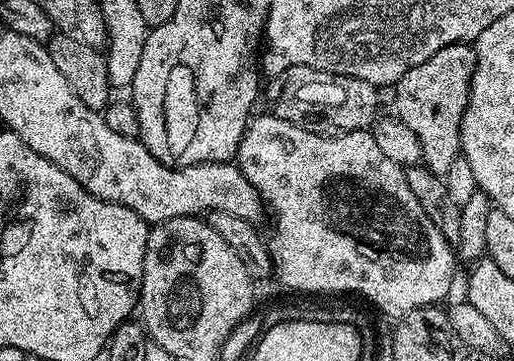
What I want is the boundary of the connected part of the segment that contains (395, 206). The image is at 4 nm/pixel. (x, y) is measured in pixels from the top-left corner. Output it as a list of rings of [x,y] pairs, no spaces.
[[[274,113],[256,114],[247,124],[247,132],[239,142],[237,166],[243,170],[244,177],[251,182],[253,189],[263,199],[264,204],[275,214],[275,228],[271,231],[271,239],[266,240],[267,249],[271,253],[271,265],[274,278],[279,278],[294,293],[350,293],[352,296],[364,295],[375,307],[380,307],[387,315],[402,317],[418,307],[430,307],[440,304],[451,291],[451,278],[455,275],[457,255],[452,244],[441,237],[437,225],[425,217],[425,209],[417,205],[417,197],[413,197],[413,189],[407,184],[407,172],[399,164],[389,161],[381,149],[377,149],[374,134],[370,130],[345,131],[342,133],[320,133],[309,127],[298,127],[295,123],[285,121]]]

